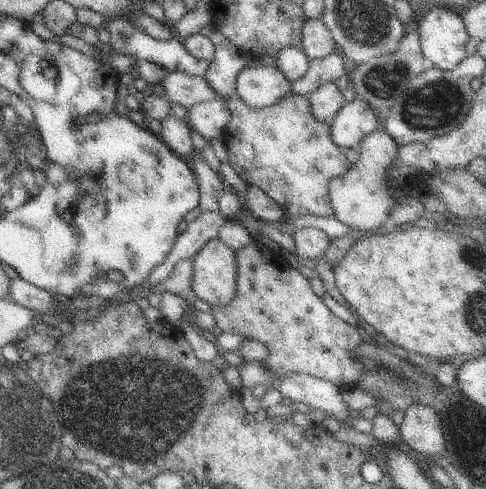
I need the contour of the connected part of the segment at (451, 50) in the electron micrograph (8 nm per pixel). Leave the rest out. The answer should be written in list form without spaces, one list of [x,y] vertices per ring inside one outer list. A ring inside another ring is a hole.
[[[434,5],[414,28],[419,32],[423,55],[436,67],[451,71],[468,57],[465,46],[470,35],[461,13]]]

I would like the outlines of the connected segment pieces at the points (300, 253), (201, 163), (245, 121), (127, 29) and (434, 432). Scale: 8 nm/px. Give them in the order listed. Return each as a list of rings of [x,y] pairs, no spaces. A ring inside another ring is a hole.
[[[301,227],[292,232],[297,258],[303,263],[313,264],[326,254],[330,238],[315,227]]]
[[[195,149],[190,158],[191,167],[199,184],[199,207],[202,213],[219,210],[219,200],[228,188],[222,183],[222,176],[214,171],[202,155],[202,149]]]
[[[234,92],[226,105],[231,112],[230,122],[226,125],[224,132],[224,142],[228,153],[227,163],[234,168],[234,172],[244,180],[247,186],[262,188],[276,202],[284,202],[288,198],[288,188],[290,188],[288,216],[314,214],[314,216],[334,217],[334,209],[328,194],[330,181],[346,174],[352,164],[342,149],[332,140],[332,122],[314,118],[309,97],[290,92],[272,106],[254,108]]]
[[[127,13],[120,15],[119,17],[107,20],[105,27],[108,32],[111,33],[110,44],[113,48],[112,53],[114,54],[128,54],[130,56],[136,57],[137,61],[152,61],[158,64],[158,66],[163,66],[169,73],[179,72],[186,73],[189,75],[196,75],[197,77],[204,77],[207,73],[208,67],[210,66],[210,61],[201,61],[194,58],[185,48],[184,43],[180,43],[178,38],[172,38],[169,41],[159,41],[153,39],[150,35],[147,35],[140,27],[137,27],[134,23],[131,23]],[[123,34],[127,34],[129,37],[128,42],[124,42],[121,39]]]
[[[413,404],[405,410],[399,426],[401,440],[422,455],[442,455],[445,438],[442,419],[432,405]]]

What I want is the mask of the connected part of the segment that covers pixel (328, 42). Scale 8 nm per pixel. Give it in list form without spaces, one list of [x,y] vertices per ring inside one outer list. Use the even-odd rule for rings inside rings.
[[[306,19],[301,30],[300,46],[311,61],[337,51],[330,29],[320,19]]]

